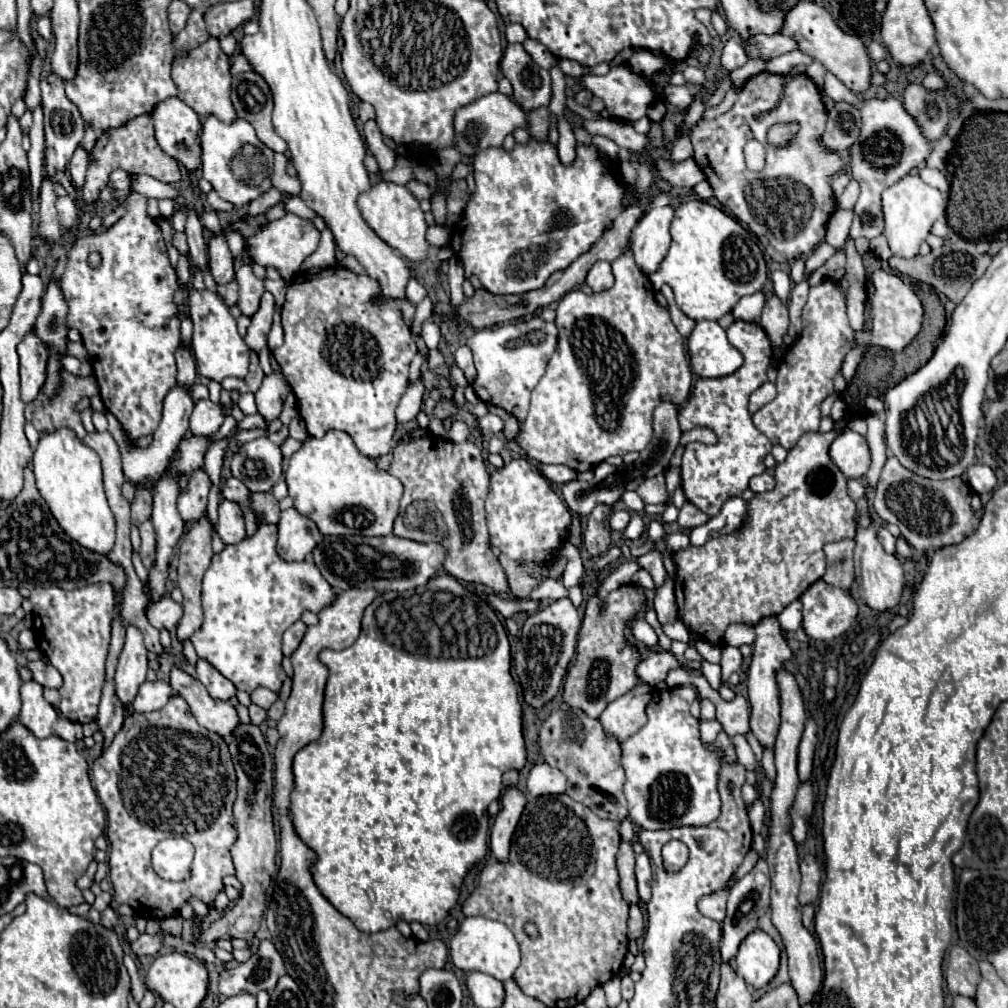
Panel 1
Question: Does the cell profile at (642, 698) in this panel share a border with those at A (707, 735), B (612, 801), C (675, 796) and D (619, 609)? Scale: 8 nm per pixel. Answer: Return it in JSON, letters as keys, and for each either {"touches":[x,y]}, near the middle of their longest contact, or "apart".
{"A":"apart","B":{"touches":[605,732]},"C":{"touches":[645,715]},"D":{"touches":[616,699]}}

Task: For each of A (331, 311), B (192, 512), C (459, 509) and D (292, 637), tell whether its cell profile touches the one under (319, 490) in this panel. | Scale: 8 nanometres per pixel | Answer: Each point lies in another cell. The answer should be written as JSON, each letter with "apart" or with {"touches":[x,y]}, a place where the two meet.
{"A":{"touches":[349,437]},"B":"apart","C":{"touches":[401,496]},"D":"apart"}

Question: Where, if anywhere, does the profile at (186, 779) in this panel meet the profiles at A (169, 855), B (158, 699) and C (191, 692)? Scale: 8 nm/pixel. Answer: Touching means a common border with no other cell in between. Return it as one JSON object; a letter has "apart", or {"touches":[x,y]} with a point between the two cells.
{"A":{"touches":[189,866]},"B":{"touches":[155,710]},"C":{"touches":[197,720]}}

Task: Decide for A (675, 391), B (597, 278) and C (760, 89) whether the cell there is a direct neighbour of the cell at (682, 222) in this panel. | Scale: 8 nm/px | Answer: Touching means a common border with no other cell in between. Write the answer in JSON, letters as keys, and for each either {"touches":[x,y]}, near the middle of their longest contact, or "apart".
{"A":{"touches":[651,284]},"B":"apart","C":{"touches":[749,231]}}

